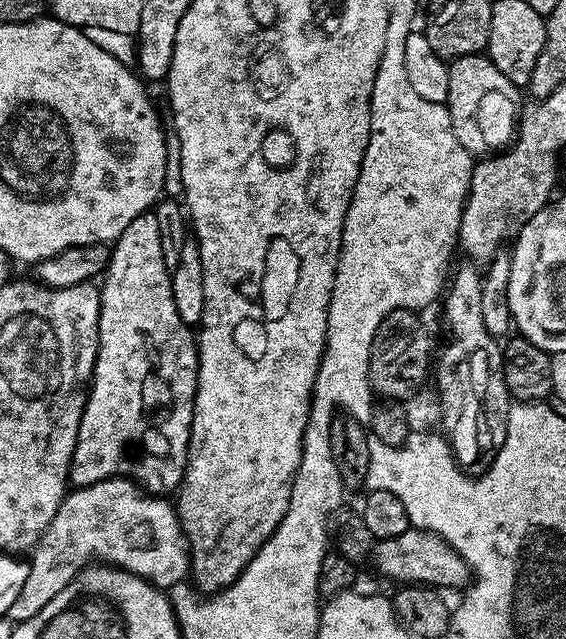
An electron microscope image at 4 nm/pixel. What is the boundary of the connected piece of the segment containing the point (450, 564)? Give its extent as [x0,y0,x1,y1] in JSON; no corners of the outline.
[372,529,472,589]

